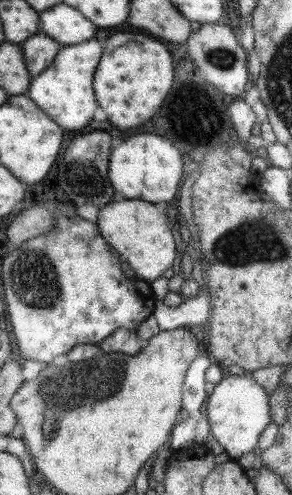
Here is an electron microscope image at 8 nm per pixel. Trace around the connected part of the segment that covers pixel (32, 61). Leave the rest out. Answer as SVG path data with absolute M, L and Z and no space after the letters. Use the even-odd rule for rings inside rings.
M41 30L22 42L25 65L30 76L36 77L45 71L57 56L60 45Z

